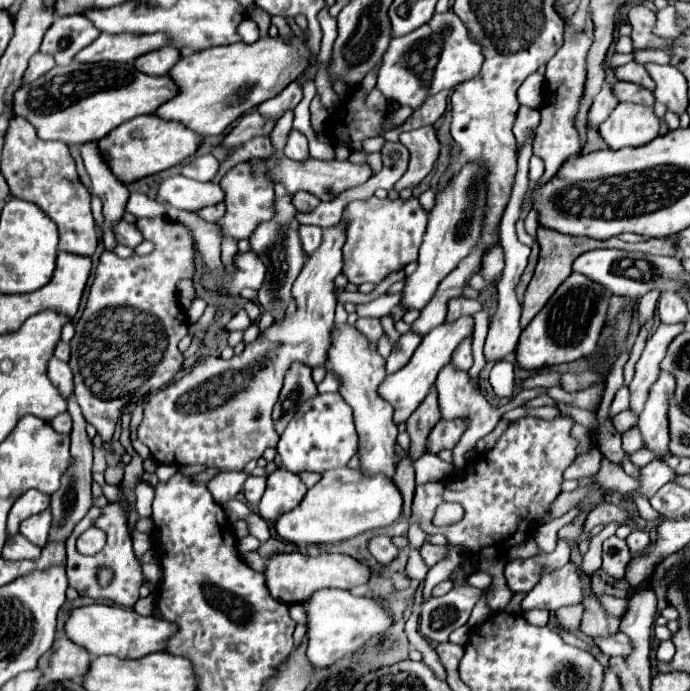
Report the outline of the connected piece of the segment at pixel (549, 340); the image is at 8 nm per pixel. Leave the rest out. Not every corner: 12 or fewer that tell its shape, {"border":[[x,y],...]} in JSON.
{"border":[[571,273],[523,329],[523,369],[595,353],[611,293]]}

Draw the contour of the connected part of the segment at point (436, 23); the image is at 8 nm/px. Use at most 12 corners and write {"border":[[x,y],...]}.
{"border":[[453,11],[389,43],[375,87],[417,109],[475,77],[481,47]]}

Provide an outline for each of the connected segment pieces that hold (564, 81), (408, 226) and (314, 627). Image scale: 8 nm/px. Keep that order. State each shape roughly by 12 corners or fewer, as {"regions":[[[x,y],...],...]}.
{"regions":[[[565,17],[547,63],[535,155],[545,185],[581,149],[573,125],[593,39]],[[415,197],[353,201],[343,275],[379,285],[417,261]],[[317,591],[307,657],[317,669],[393,625],[381,601]]]}

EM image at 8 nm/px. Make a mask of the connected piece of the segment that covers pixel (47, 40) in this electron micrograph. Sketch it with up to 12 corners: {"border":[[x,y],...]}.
{"border":[[63,15],[39,51],[65,67],[99,31],[81,15]]}

